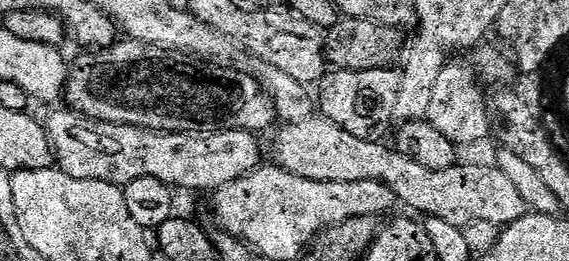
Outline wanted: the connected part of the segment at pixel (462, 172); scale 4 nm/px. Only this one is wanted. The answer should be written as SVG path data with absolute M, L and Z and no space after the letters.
M321 115L306 117L303 121L290 123L282 128L286 129L279 131L278 142L274 145L275 151L278 152L277 164L304 179L342 183L384 182L397 196L399 194L408 201L412 208L422 212L422 215L443 219L461 229L465 228L468 223L474 223L477 220L488 220L490 223L505 227L524 217L528 211L523 196L520 195L512 179L509 179L508 175L500 171L495 164L470 163L465 165L465 163L459 163L451 168L444 168L442 171L433 171L417 163L410 156L404 155L397 148L388 147L389 144L385 142L359 139Z

